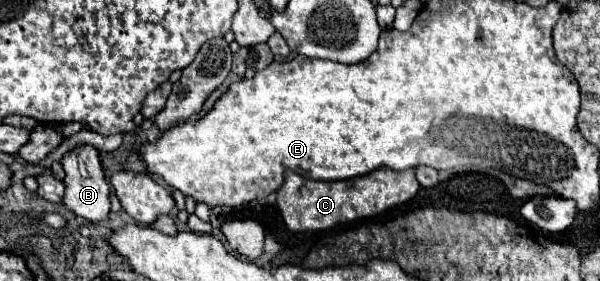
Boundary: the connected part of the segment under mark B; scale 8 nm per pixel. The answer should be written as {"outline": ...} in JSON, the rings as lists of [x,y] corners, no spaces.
{"outline":[[[83,144],[83,146],[77,146],[75,150],[71,150],[69,154],[65,154],[61,158],[61,164],[65,168],[65,184],[67,184],[63,204],[71,212],[75,212],[77,216],[87,218],[89,222],[107,220],[109,212],[111,212],[111,200],[109,200],[111,188],[105,180],[105,172],[103,172],[103,166],[101,166],[101,160],[99,160],[99,152],[93,146]]]}

